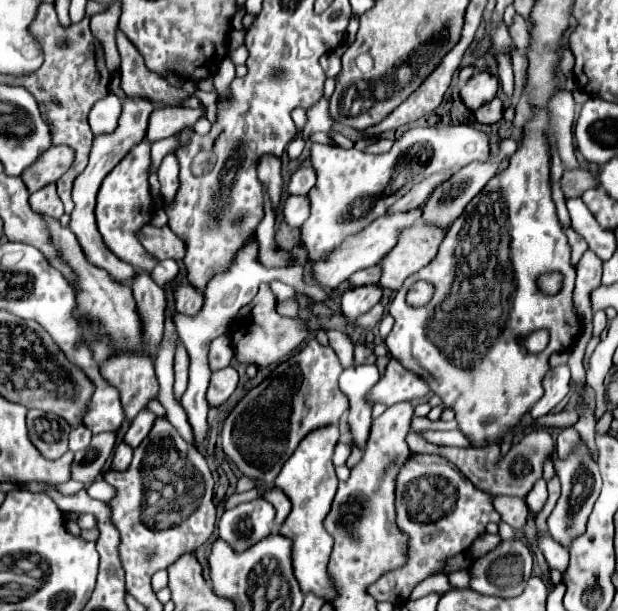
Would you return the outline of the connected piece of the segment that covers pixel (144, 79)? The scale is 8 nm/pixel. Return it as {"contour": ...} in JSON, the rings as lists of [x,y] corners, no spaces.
{"contour":[[[117,30],[115,38],[121,54],[121,88],[127,96],[151,98],[155,104],[163,102],[167,106],[179,106],[185,98],[189,98],[189,92],[193,88],[187,82],[183,84],[183,88],[173,88],[165,78],[147,70],[143,56],[121,30]]]}

